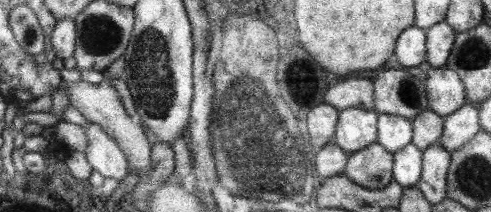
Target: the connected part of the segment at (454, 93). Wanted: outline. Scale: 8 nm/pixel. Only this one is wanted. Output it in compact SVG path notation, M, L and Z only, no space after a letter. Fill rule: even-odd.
M447 66L433 68L427 73L429 109L443 118L465 105L465 85L457 72Z

